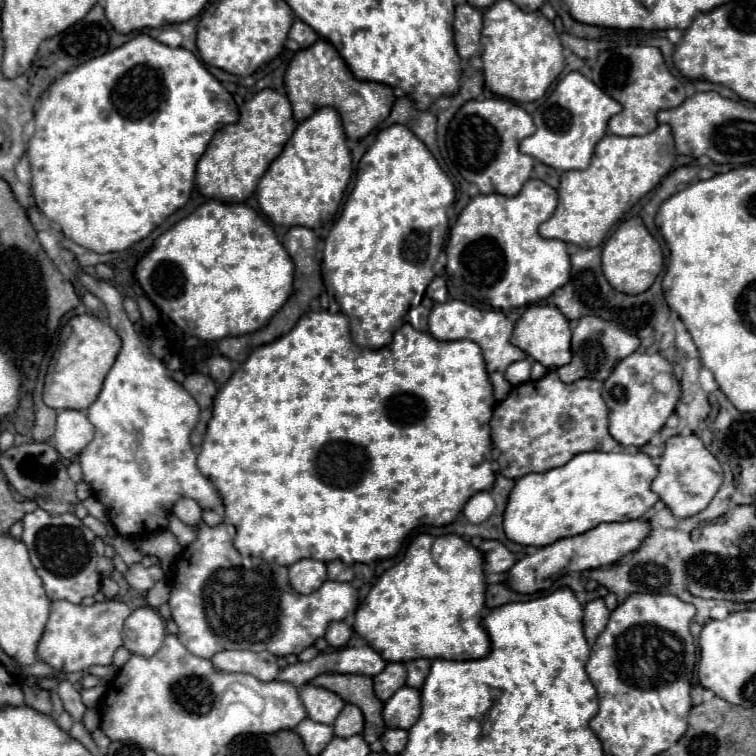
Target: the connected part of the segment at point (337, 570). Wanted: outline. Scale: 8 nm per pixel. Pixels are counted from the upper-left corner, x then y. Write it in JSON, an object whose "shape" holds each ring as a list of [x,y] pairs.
{"shape":[[[340,560],[328,562],[328,580],[336,580],[336,582],[352,582],[354,580],[354,570],[350,566],[346,566]]]}

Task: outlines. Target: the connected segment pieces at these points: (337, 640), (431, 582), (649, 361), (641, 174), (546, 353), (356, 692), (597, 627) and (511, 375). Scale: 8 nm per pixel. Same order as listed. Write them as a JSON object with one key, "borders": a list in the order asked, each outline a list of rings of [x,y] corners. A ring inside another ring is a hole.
{"borders":[[[[332,622],[326,630],[326,642],[334,648],[342,648],[346,646],[346,642],[350,640],[352,636],[352,628],[346,624],[346,622]]],[[[456,534],[416,536],[400,564],[386,570],[356,610],[354,630],[382,654],[386,662],[416,658],[476,660],[490,650],[482,628],[484,570],[482,554]]],[[[634,352],[628,358],[624,358],[608,376],[602,388],[602,398],[610,410],[608,416],[608,428],[610,436],[620,442],[622,446],[644,446],[656,434],[668,420],[668,416],[674,412],[676,402],[680,398],[680,384],[676,378],[672,378],[672,364],[660,356],[658,352]],[[660,376],[670,376],[668,388],[660,388],[656,380]]],[[[660,124],[646,136],[604,136],[596,144],[590,168],[562,172],[558,206],[552,218],[540,226],[540,236],[570,242],[580,248],[600,246],[612,226],[670,172],[674,152],[668,150],[668,154],[662,156],[662,146],[674,148],[674,138],[668,124]]],[[[534,304],[516,322],[514,334],[512,334],[512,344],[516,348],[522,348],[530,358],[540,362],[542,366],[546,366],[546,368],[560,368],[560,366],[568,364],[570,358],[572,358],[570,336],[572,336],[570,324],[568,324],[566,316],[562,316],[562,312],[556,306]]],[[[320,674],[310,680],[310,684],[326,688],[338,696],[346,704],[354,704],[362,710],[366,726],[364,726],[364,740],[368,744],[376,742],[380,734],[386,730],[384,720],[380,716],[382,712],[382,702],[374,696],[372,688],[372,678],[370,676],[356,676],[356,674]]],[[[602,598],[592,600],[584,606],[584,634],[590,646],[594,646],[594,640],[606,628],[608,618],[610,618],[610,610],[604,606]]],[[[522,360],[522,362],[514,362],[510,364],[510,368],[506,370],[506,380],[512,384],[512,386],[518,386],[518,384],[524,384],[526,380],[530,380],[530,360]]]]}

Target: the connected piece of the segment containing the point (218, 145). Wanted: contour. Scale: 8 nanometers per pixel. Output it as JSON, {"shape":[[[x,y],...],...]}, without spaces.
{"shape":[[[264,88],[254,94],[252,100],[244,102],[240,120],[220,128],[210,140],[204,156],[196,168],[198,190],[208,198],[222,198],[224,202],[244,202],[256,190],[262,174],[270,162],[282,152],[288,138],[294,134],[296,120],[292,116],[290,100],[286,94],[272,88]]]}

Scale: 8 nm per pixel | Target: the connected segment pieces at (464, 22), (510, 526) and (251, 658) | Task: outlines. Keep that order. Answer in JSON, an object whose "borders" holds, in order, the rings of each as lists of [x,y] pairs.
{"borders":[[[[470,4],[456,8],[454,20],[454,42],[462,60],[480,56],[480,32],[482,32],[482,10]]],[[[644,452],[576,454],[560,468],[516,480],[504,510],[504,532],[522,546],[548,546],[560,538],[584,534],[602,522],[636,520],[658,502],[658,496],[650,490],[656,474],[658,468]]],[[[226,650],[212,656],[214,670],[218,672],[244,672],[258,680],[274,680],[280,672],[278,660],[270,652],[246,652],[246,650]]]]}

